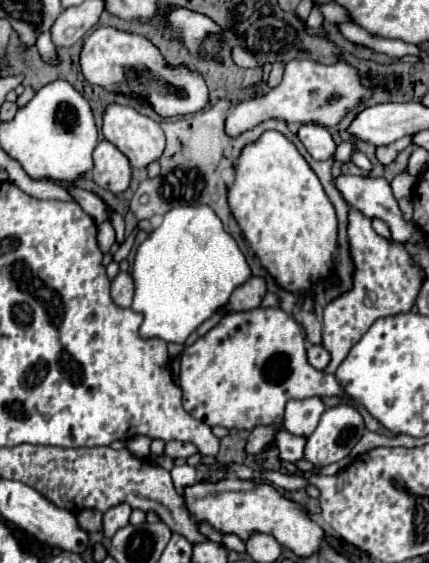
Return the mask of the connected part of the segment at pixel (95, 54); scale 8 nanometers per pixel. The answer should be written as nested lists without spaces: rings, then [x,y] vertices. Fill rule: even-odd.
[[[98,27],[86,37],[80,65],[88,83],[102,85],[112,93],[136,93],[146,97],[160,117],[188,115],[200,111],[208,103],[208,87],[196,71],[190,71],[188,67],[168,67],[162,61],[160,51],[146,37],[114,27]]]

